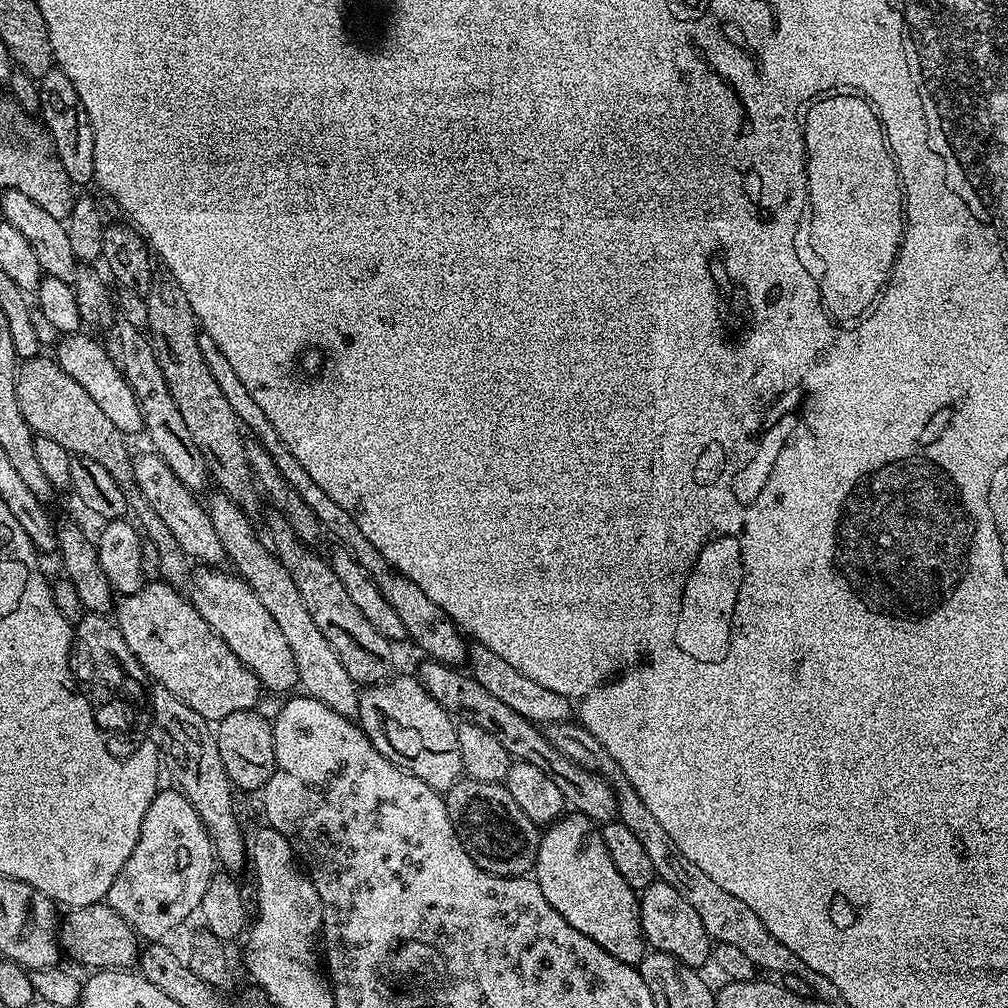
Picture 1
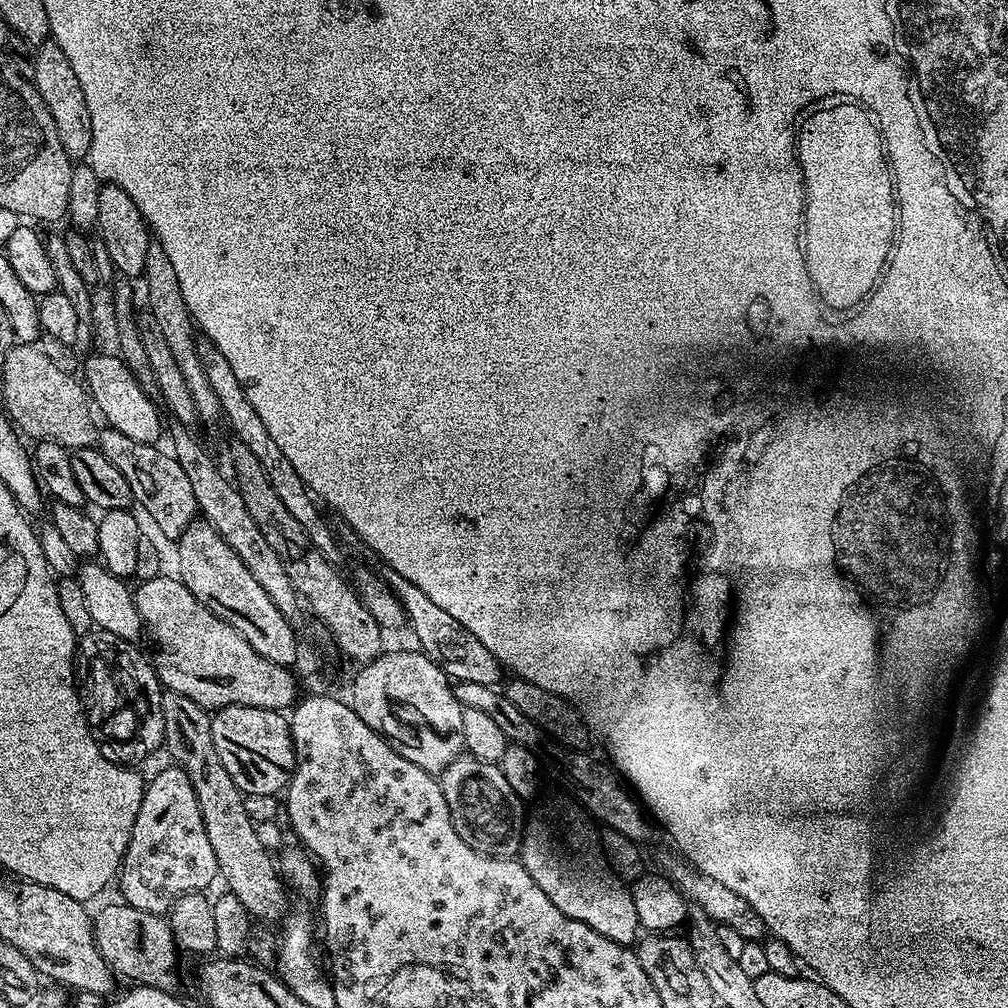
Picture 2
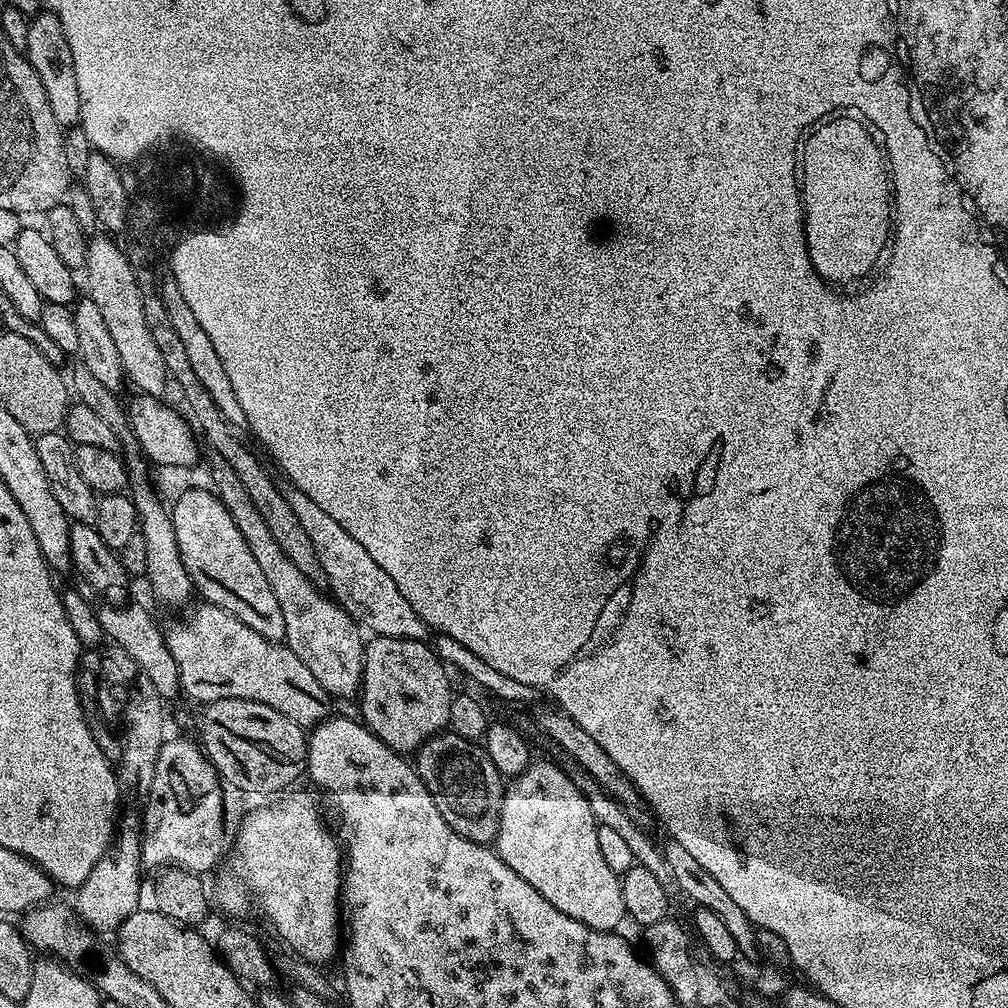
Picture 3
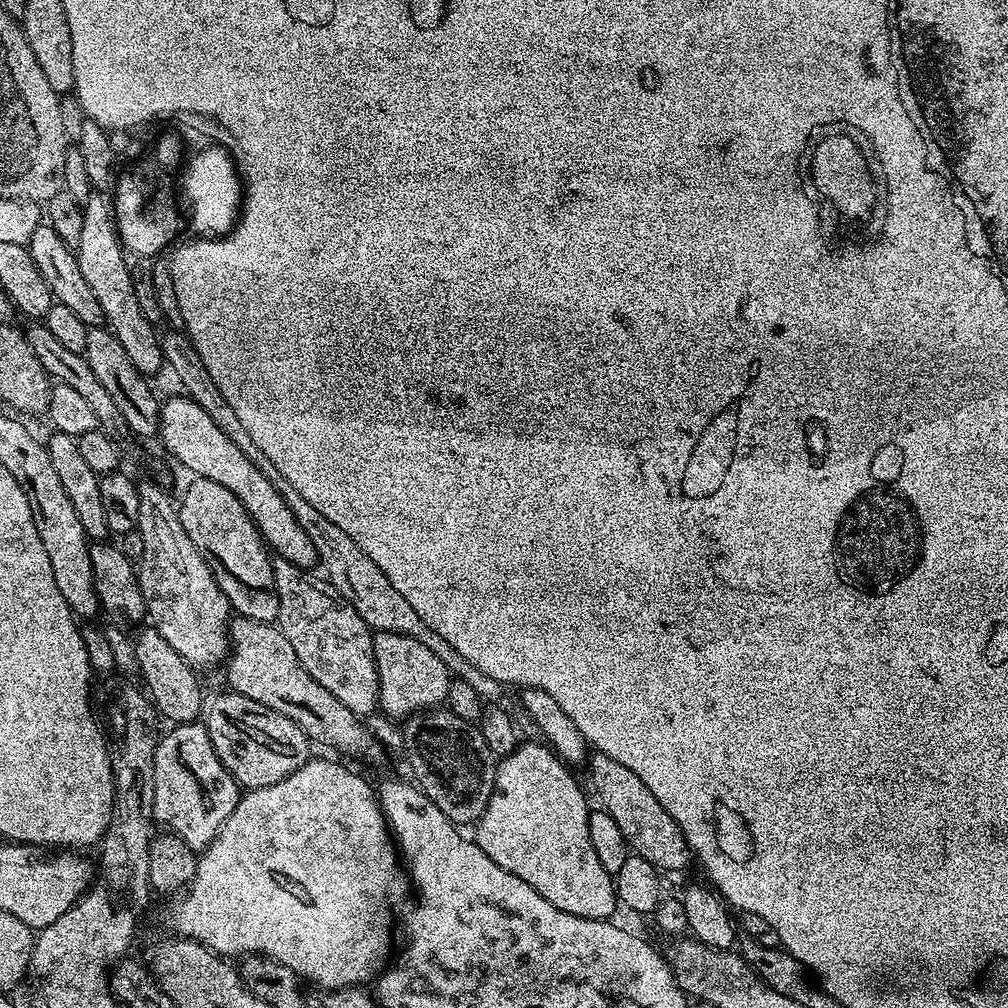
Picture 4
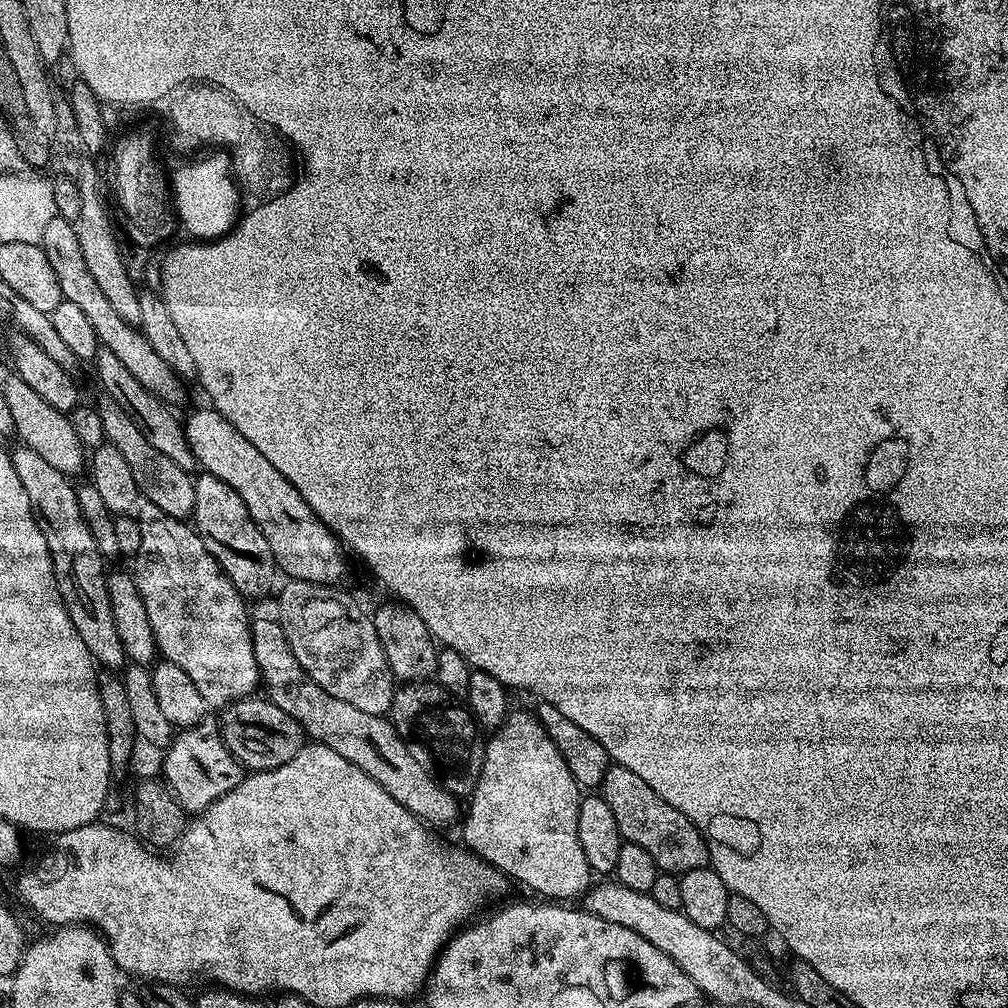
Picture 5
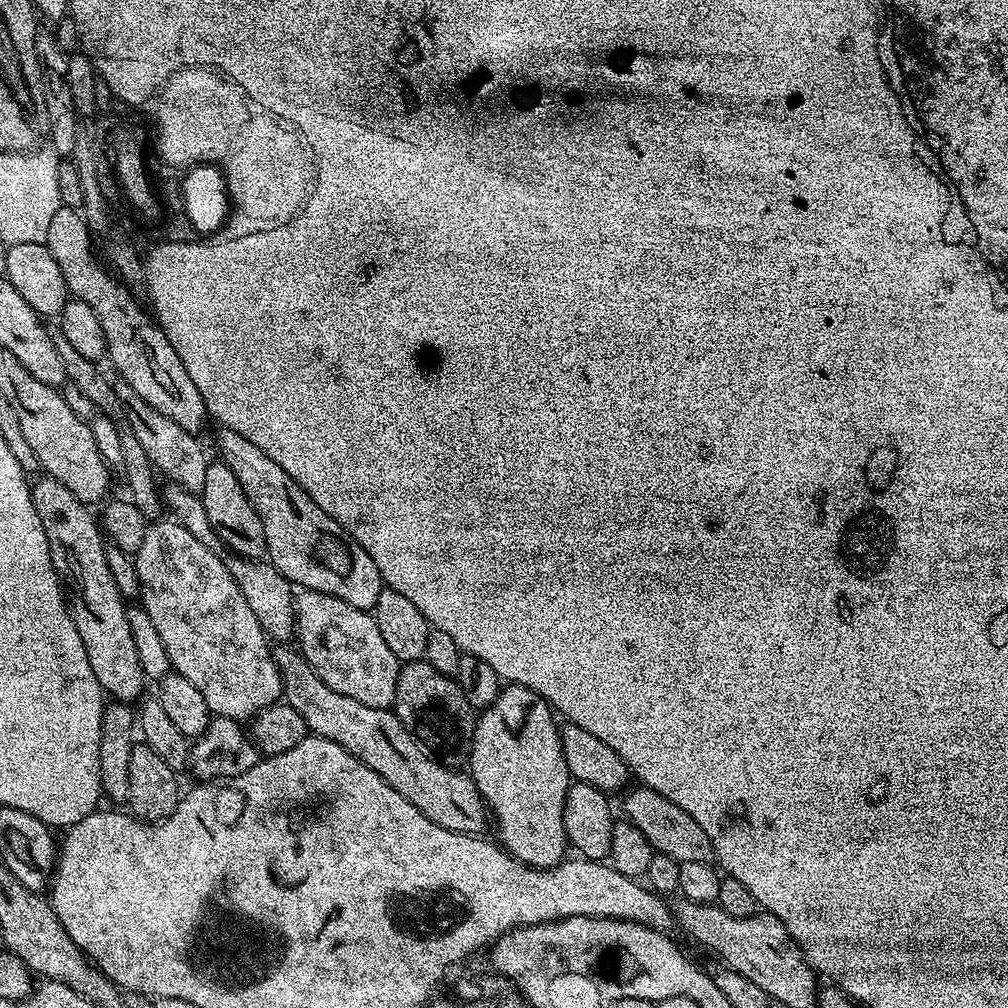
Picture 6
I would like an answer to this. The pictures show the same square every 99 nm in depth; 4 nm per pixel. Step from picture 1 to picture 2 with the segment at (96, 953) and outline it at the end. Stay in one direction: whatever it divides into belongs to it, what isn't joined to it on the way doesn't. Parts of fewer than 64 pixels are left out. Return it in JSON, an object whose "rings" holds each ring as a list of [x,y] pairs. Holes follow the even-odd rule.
{"rings":[[[117,902],[108,904],[100,913],[95,913],[92,933],[96,936],[96,945],[102,954],[102,958],[112,968],[117,977],[125,976],[140,986],[149,988],[175,989],[176,984],[176,938],[172,934],[172,928],[163,915],[155,916],[146,910],[138,910],[134,906]]]}

